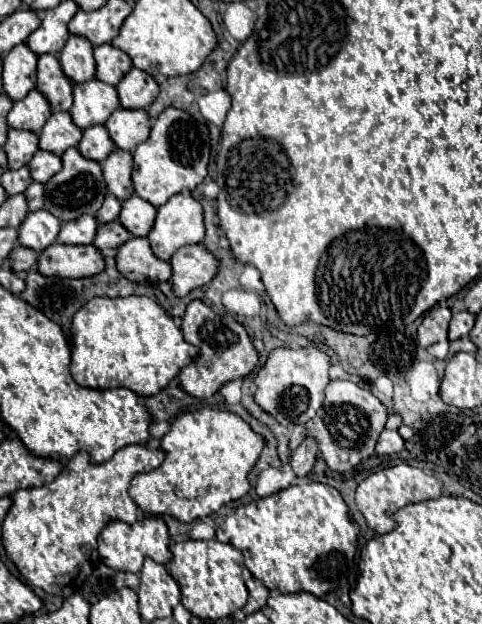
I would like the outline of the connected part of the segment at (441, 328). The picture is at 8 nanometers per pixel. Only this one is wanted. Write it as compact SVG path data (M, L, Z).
M434 306L422 316L422 324L418 326L418 342L428 348L440 340L448 340L448 324L450 324L450 308Z

